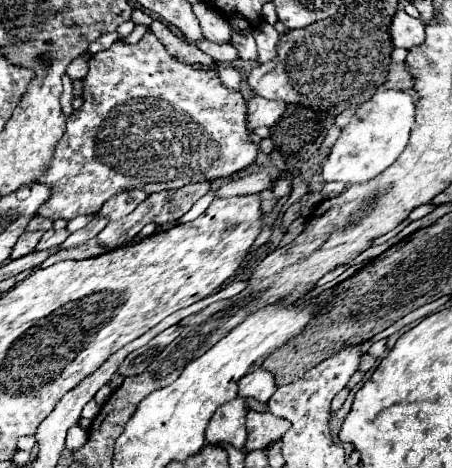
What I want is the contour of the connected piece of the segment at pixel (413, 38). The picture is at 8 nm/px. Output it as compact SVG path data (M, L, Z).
M398 10L390 22L390 40L394 46L410 50L424 42L424 24L408 16L404 10Z

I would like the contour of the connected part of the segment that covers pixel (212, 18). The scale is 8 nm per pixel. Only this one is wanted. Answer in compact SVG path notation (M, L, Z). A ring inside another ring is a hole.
M204 2L194 4L192 10L202 26L204 36L210 38L210 42L230 42L230 26L218 10L206 6Z

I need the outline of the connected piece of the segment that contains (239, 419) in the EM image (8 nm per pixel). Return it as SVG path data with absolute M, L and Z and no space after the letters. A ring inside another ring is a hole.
M234 398L232 402L220 406L208 428L206 428L206 440L210 444L220 444L220 442L228 442L238 450L244 450L246 444L246 414L248 414L248 406L244 398Z

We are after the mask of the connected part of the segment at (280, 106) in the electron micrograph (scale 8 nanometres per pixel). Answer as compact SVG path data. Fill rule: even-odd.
M254 96L248 102L248 122L246 128L254 130L256 126L272 126L286 110L286 102L282 100L264 100Z

